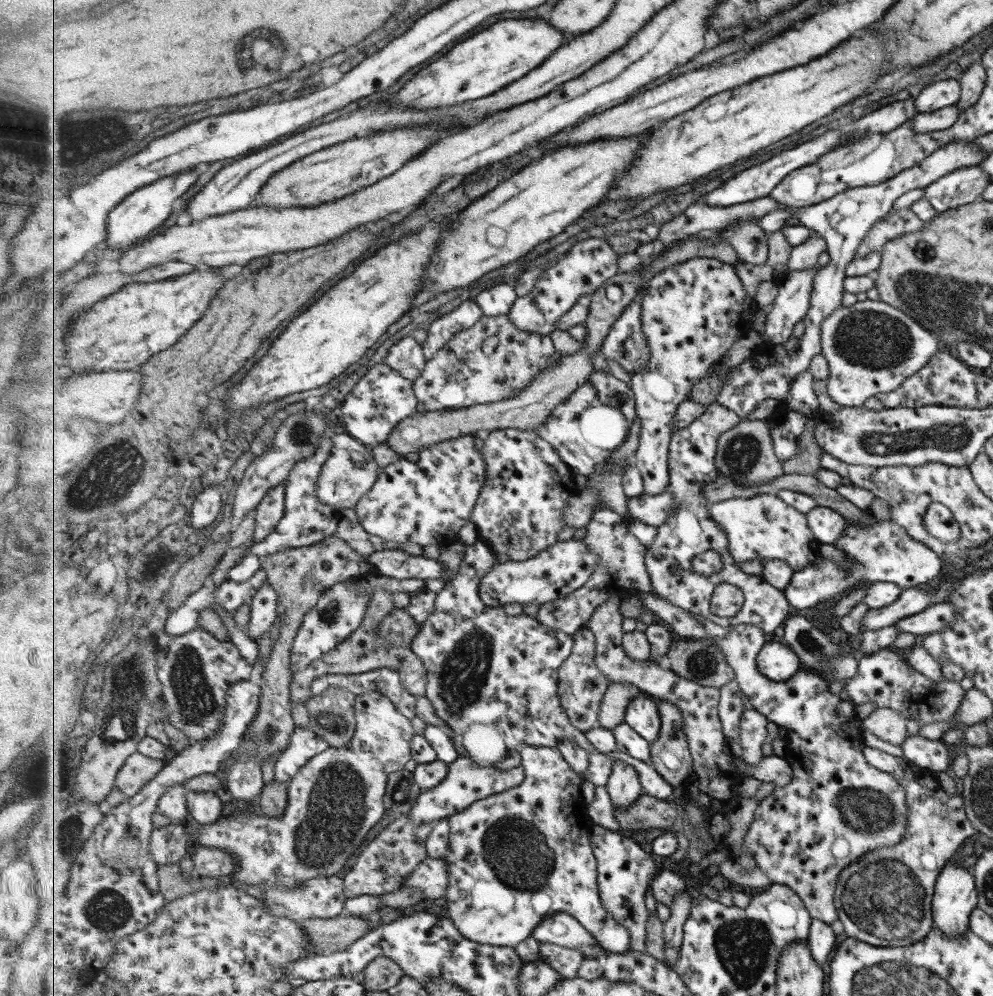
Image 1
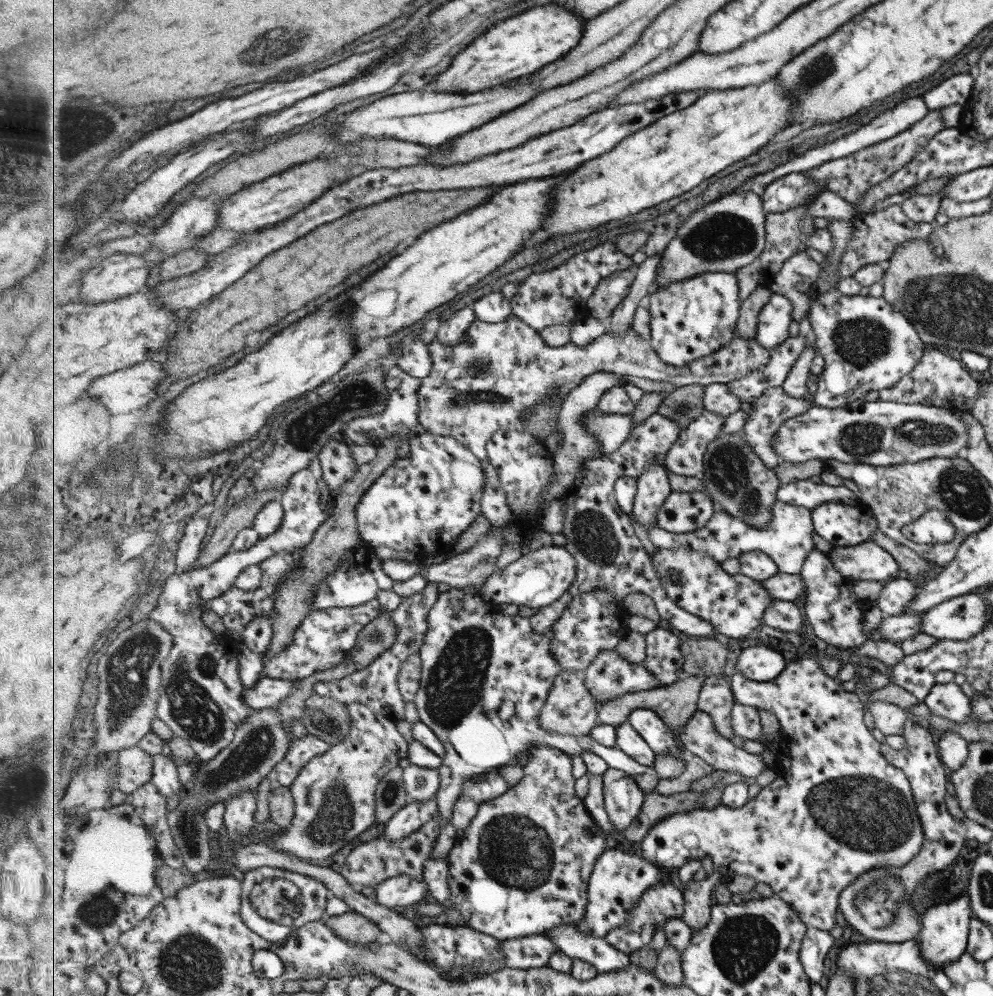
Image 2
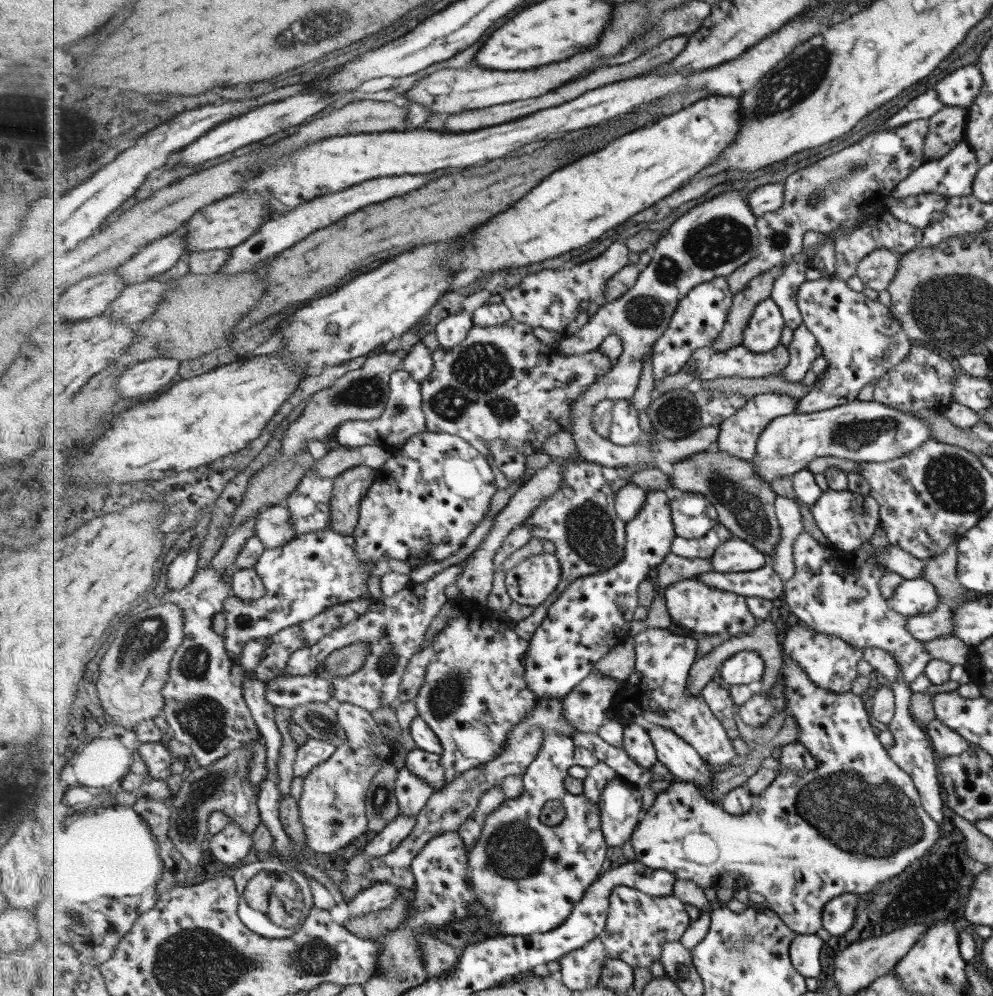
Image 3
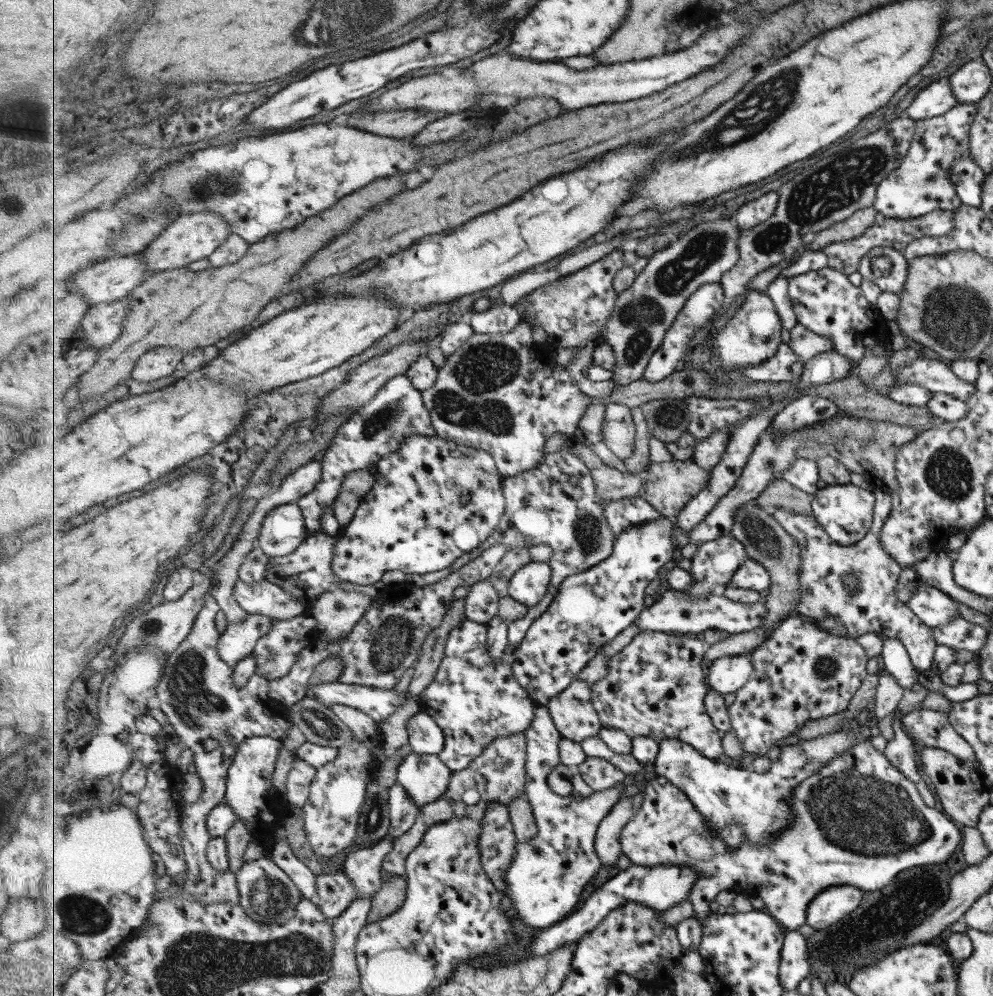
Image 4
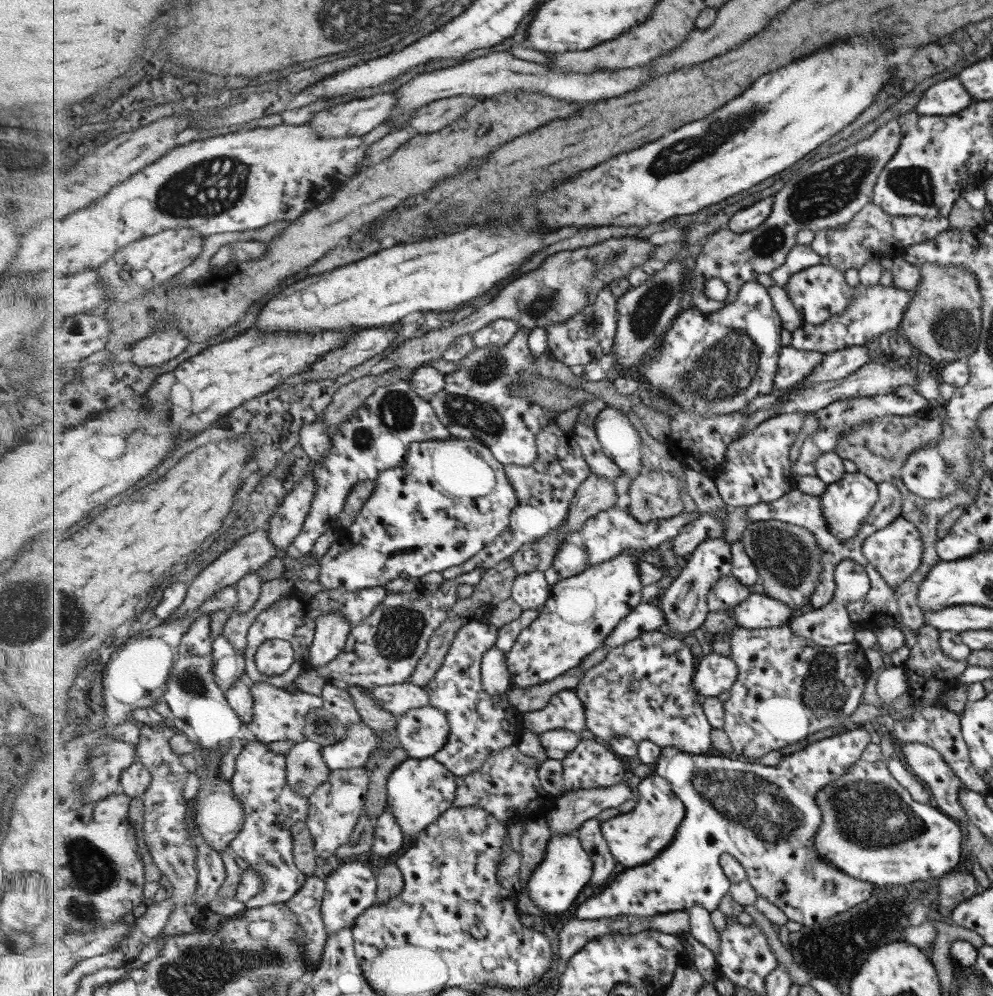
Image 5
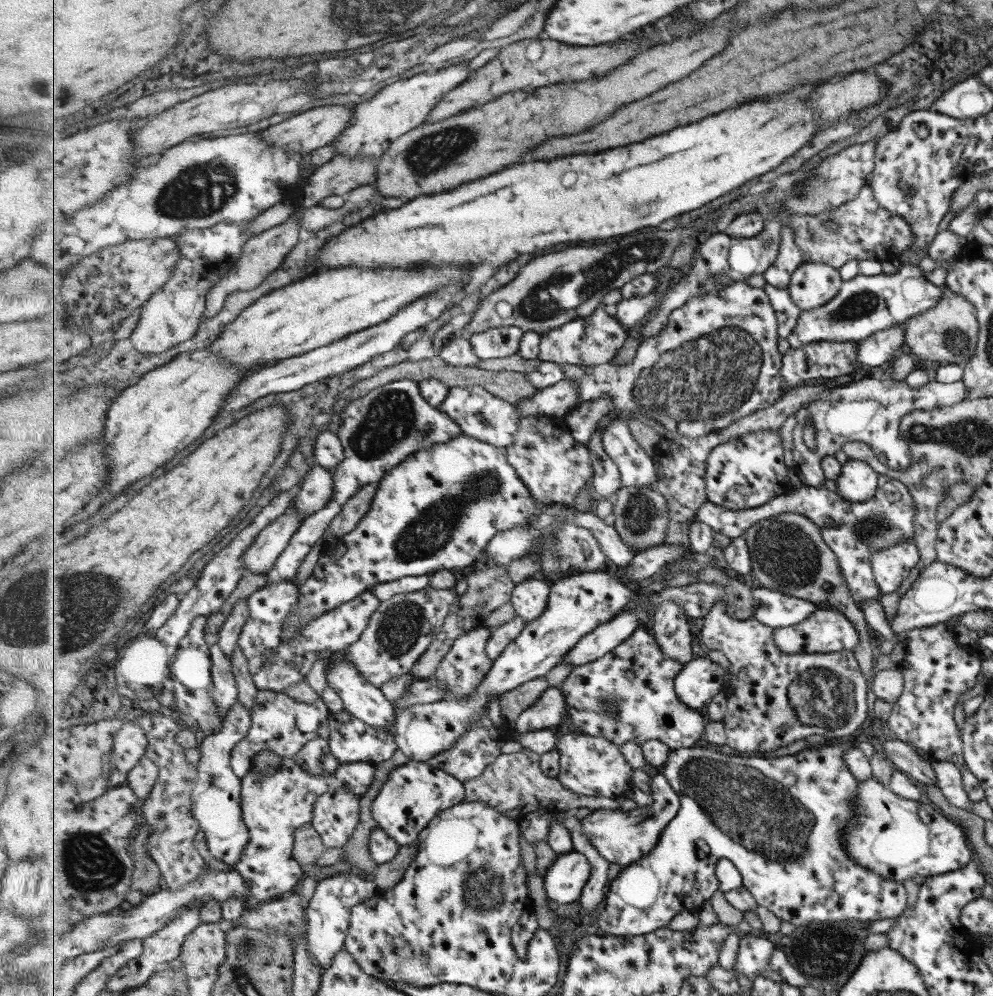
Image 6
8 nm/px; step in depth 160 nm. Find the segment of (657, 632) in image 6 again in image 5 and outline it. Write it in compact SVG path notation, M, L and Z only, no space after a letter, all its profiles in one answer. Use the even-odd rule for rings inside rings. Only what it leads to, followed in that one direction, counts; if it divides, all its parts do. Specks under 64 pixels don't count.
M709 538L692 552L688 557L688 563L680 571L680 575L671 585L661 591L657 599L659 606L666 614L667 628L675 635L690 635L700 626L704 626L709 616L708 594L712 586L721 578L731 576L733 572L733 555L731 544L720 538Z

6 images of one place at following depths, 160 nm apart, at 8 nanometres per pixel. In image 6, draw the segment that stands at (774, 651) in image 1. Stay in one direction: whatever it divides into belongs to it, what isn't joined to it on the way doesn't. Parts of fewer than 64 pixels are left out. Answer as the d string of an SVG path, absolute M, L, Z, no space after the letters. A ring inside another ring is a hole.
M699 657L688 662L676 680L679 697L687 706L701 710L713 696L726 690L729 670L708 657Z

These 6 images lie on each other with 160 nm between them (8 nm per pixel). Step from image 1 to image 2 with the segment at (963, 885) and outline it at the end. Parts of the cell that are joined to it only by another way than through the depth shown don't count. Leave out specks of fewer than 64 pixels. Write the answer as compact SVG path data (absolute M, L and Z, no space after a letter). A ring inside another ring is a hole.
M967 893L961 895L961 897L953 897L949 901L927 907L927 910L920 918L920 929L913 938L915 942L918 942L920 956L935 968L942 968L957 960L964 953L966 947L970 917L971 910Z

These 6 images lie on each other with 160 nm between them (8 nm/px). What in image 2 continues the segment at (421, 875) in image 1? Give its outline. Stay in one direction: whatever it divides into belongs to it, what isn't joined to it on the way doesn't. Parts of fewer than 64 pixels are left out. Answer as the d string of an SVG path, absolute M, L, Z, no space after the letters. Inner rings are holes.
M403 874L385 880L374 889L376 901L384 907L393 909L401 908L402 910L411 908L425 894L430 894L427 883L424 880L417 880L412 876Z

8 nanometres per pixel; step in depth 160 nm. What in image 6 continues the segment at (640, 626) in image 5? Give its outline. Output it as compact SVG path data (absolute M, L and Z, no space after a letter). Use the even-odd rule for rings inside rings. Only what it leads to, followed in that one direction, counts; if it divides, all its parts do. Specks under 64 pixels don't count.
M631 609L625 610L613 620L598 626L594 633L583 638L573 652L566 654L565 661L578 667L613 652L639 630L639 618L631 612Z

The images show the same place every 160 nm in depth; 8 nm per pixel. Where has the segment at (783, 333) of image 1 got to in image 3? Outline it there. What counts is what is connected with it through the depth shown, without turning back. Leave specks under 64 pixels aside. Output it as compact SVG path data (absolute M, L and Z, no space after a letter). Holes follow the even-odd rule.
M769 298L755 308L753 318L744 334L743 344L751 352L766 353L781 345L781 334L786 326L782 308Z

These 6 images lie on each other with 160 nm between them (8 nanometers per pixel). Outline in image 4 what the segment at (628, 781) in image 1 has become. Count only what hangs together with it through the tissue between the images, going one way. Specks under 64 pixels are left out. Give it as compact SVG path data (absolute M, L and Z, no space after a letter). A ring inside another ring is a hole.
M620 794L613 810L603 818L595 837L599 858L605 866L616 864L621 858L621 835L623 827L635 816L637 809L633 808L633 800L627 794Z

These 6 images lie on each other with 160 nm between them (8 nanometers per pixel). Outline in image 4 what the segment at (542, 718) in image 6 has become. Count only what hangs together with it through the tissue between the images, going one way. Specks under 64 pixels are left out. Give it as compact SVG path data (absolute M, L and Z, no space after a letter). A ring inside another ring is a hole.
M575 680L569 688L548 702L548 711L555 726L565 738L582 743L585 739L599 736L603 723L591 697L592 684Z

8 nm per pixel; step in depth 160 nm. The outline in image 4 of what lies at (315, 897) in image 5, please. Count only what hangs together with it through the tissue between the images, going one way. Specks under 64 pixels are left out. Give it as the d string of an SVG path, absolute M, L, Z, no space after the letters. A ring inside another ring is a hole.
M341 868L337 872L316 875L318 907L330 920L335 920L358 898L358 890Z

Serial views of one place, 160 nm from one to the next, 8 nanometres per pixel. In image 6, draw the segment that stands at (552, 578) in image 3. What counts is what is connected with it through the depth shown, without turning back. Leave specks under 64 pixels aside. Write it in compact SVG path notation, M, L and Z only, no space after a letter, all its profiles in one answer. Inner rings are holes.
M534 577L515 587L511 602L516 614L527 623L537 620L547 610L550 599L551 582Z

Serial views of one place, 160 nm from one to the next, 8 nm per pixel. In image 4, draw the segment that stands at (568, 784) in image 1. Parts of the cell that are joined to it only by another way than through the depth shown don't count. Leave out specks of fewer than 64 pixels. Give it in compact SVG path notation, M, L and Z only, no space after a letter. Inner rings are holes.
M538 705L533 724L524 732L527 739L526 794L540 829L535 838L518 843L516 857L506 870L508 890L505 892L517 912L514 917L540 930L551 928L565 919L567 912L575 911L583 890L604 865L598 855L595 837L603 818L619 802L626 784L620 783L600 795L587 798L555 794L551 790L550 776L562 764L561 742L564 736L555 726L548 709Z

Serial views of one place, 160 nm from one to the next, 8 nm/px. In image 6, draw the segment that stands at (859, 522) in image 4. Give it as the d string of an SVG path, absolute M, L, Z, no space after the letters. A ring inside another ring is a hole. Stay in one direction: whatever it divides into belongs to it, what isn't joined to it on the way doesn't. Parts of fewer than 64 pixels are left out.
M847 459L834 480L835 494L847 502L865 502L875 495L878 474L862 460Z

